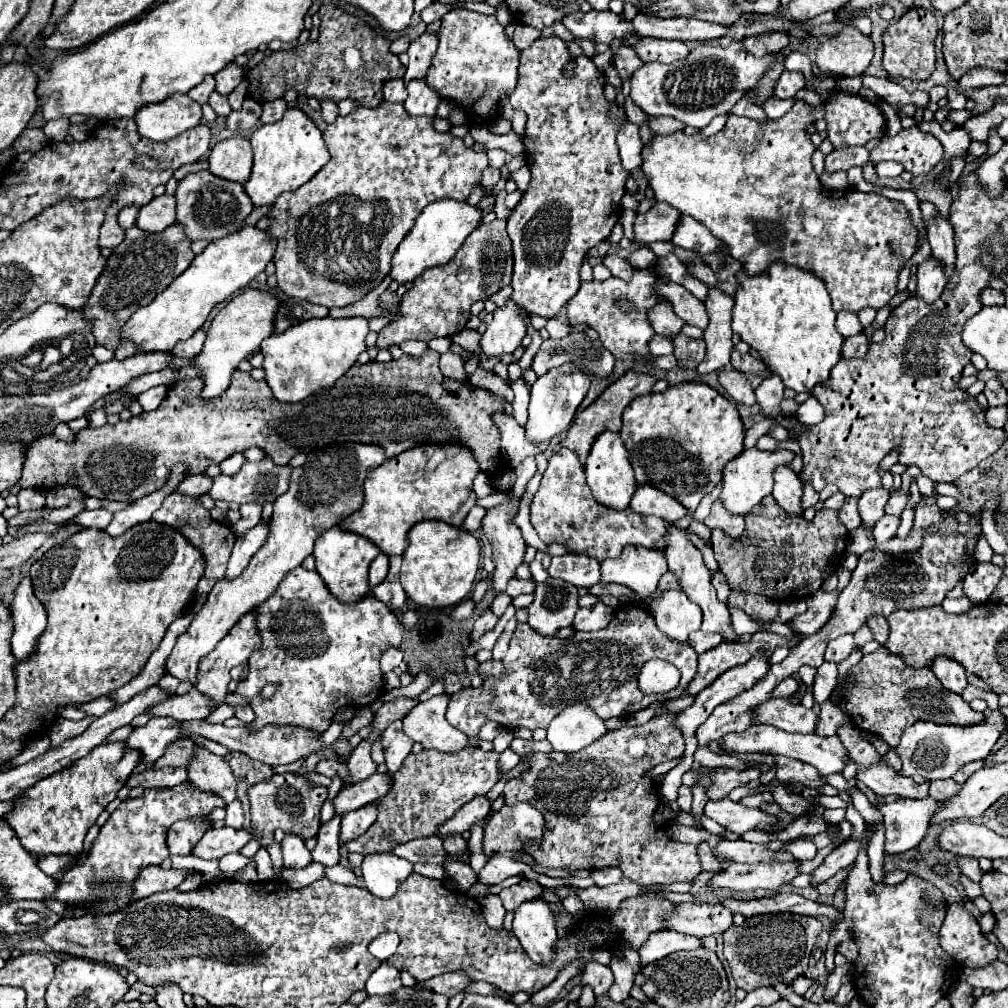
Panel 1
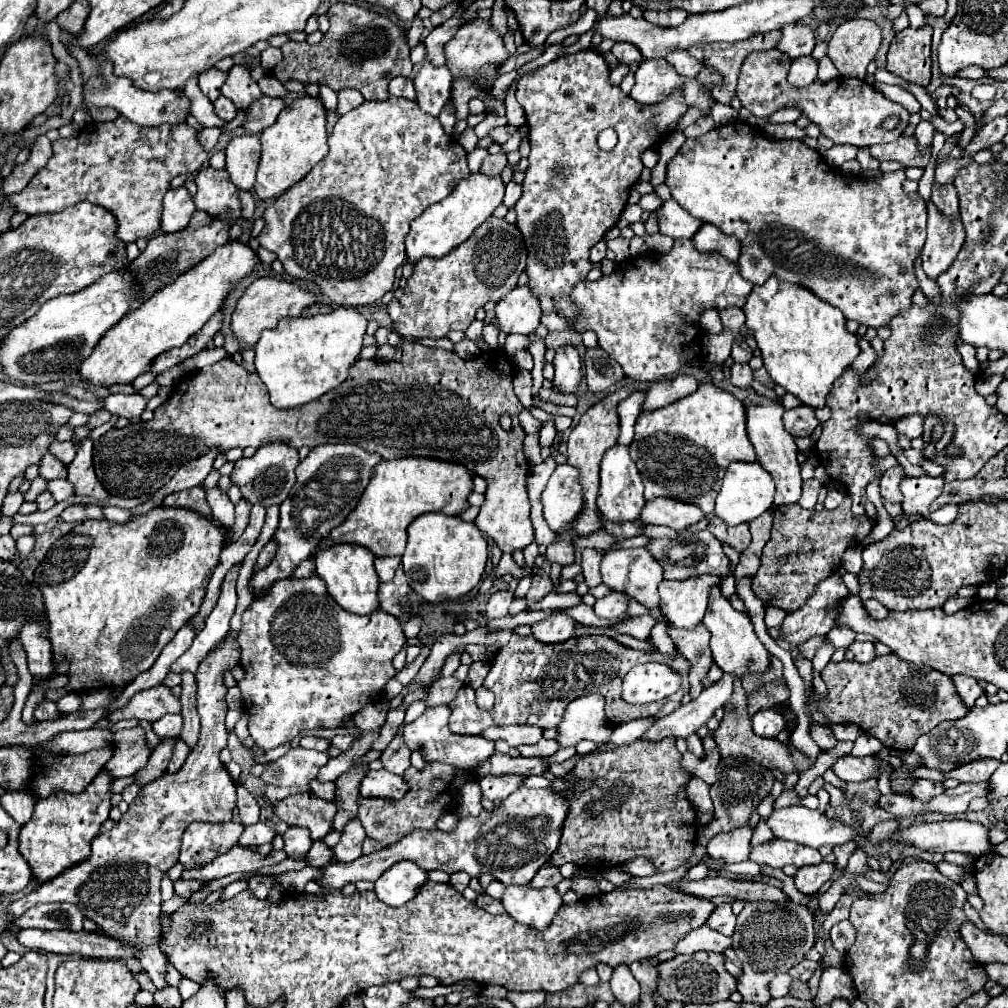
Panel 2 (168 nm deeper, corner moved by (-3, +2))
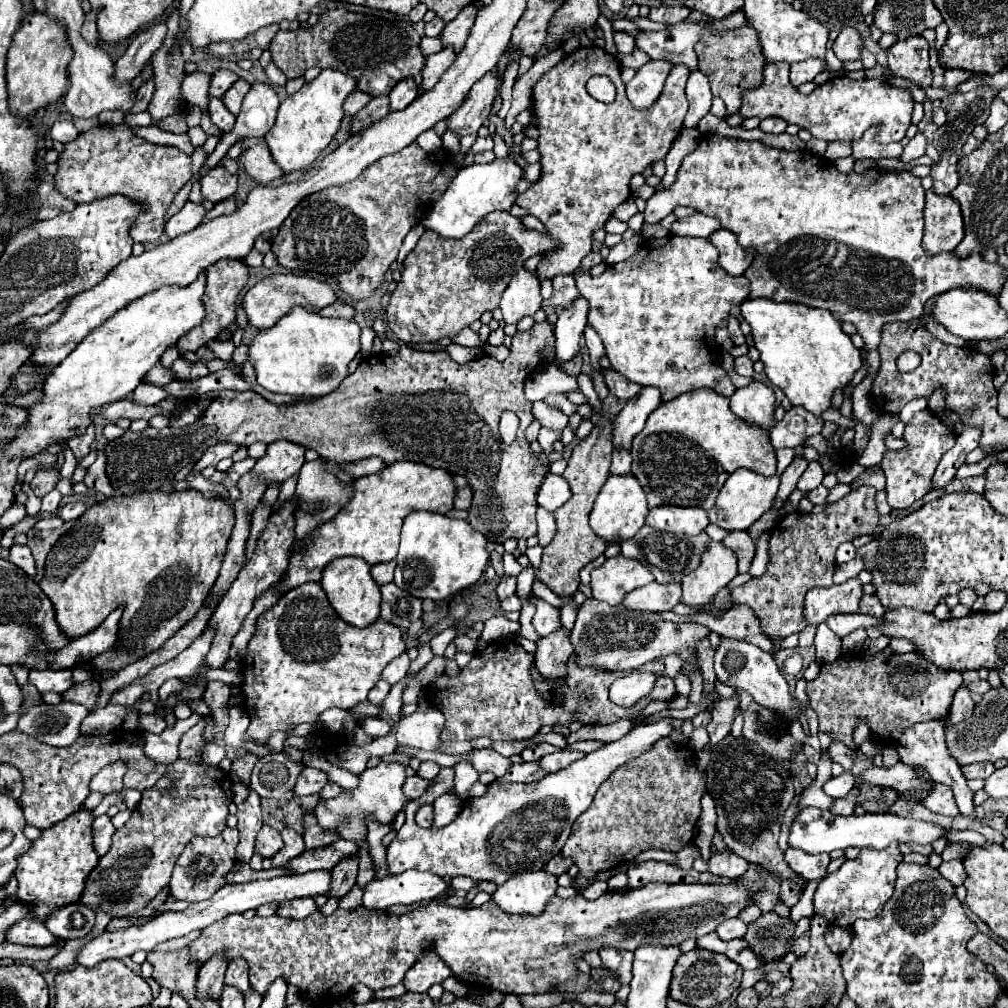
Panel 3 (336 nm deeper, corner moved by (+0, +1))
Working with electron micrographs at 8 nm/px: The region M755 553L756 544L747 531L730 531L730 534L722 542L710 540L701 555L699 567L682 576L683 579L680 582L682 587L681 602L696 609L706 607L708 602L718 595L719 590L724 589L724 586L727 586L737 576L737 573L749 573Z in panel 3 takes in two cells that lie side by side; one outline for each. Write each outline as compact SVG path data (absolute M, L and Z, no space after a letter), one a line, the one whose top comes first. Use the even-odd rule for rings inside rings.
M730 531L722 544L729 547L737 555L738 573L749 573L756 553L756 544L754 544L751 535L747 531Z
M710 540L703 551L699 567L684 574L681 602L690 607L706 607L719 590L724 589L738 573L737 555L720 541Z

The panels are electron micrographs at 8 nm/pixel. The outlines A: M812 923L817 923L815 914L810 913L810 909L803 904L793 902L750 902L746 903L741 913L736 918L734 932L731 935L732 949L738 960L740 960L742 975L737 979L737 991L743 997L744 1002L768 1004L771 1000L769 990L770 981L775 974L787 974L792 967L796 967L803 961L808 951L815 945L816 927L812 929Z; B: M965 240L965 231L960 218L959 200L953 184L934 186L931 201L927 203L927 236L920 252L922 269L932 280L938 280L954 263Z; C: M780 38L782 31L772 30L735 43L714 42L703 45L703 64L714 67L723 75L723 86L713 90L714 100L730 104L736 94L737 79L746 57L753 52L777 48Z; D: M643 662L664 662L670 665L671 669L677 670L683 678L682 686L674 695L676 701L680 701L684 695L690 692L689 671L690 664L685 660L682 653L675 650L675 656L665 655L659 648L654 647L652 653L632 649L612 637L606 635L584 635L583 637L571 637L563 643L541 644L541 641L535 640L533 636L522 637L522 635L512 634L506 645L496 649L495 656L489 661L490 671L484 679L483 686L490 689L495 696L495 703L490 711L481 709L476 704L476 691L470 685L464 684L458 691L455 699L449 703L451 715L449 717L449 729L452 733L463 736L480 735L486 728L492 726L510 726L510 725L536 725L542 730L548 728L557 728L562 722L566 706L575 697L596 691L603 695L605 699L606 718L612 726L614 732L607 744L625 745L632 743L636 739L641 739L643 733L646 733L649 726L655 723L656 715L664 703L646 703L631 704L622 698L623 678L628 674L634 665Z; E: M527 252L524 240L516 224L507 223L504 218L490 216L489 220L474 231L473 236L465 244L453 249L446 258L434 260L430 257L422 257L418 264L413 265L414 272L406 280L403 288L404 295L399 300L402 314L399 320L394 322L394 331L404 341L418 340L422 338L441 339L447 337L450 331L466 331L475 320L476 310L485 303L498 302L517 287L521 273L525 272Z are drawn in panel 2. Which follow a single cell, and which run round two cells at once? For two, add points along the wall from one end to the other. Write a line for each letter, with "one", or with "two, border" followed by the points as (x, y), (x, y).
A: one
B: two, border (931, 201), (935, 208), (947, 218), (959, 218)
C: one
D: two, border (653, 716), (633, 718), (614, 726)
E: one

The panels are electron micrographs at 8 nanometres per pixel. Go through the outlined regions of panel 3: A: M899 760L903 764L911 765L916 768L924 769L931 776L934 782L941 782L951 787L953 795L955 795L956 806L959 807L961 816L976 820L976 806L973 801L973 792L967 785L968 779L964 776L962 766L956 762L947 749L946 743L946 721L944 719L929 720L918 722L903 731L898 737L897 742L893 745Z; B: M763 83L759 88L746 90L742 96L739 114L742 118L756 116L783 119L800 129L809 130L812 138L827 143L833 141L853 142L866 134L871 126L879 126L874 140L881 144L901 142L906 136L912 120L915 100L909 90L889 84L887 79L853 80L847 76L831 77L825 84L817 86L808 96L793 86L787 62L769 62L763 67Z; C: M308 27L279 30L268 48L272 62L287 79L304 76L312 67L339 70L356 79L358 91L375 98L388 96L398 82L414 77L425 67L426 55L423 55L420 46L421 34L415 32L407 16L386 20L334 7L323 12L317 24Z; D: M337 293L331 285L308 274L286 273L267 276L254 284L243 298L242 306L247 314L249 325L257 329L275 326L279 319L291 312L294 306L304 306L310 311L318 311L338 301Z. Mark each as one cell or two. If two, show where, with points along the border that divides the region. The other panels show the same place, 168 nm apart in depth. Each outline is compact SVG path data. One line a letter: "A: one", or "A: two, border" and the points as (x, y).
A: one
B: one
C: one
D: one

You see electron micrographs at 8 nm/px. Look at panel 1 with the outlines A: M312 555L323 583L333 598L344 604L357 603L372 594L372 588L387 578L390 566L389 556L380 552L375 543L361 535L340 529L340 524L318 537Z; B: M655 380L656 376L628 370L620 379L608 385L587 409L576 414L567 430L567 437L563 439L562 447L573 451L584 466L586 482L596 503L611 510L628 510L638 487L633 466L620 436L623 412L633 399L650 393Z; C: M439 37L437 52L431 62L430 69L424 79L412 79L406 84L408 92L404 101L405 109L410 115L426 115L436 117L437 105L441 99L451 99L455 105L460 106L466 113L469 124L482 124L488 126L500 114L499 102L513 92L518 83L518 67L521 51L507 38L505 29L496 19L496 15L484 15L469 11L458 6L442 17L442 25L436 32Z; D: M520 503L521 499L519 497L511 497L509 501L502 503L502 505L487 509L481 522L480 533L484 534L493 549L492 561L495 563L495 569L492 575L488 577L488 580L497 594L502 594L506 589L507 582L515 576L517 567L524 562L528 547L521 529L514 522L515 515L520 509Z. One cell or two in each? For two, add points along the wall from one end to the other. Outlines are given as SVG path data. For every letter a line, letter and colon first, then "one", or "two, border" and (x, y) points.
A: two, border (380, 552), (369, 564), (368, 568), (367, 580), (372, 587)
B: two, border (619, 432), (605, 430), (592, 443), (585, 459), (585, 466)
C: two, border (424, 77), (433, 87), (442, 97)
D: one

